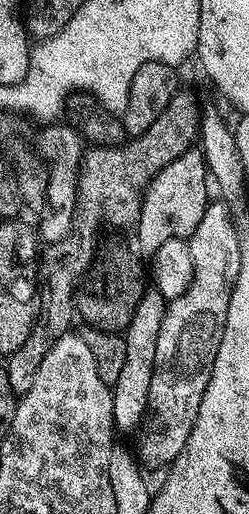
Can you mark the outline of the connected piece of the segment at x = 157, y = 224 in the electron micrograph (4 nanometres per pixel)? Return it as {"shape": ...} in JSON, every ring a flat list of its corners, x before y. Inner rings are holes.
{"shape":[[199,152,183,154,173,160,173,164,165,164,165,168,157,172,157,176,147,186,140,214,139,250,144,255,154,255,161,248,161,244,165,244,165,240,190,239,197,224,201,224,201,216,205,216,209,201,207,186,209,187,209,175,206,161]]}

